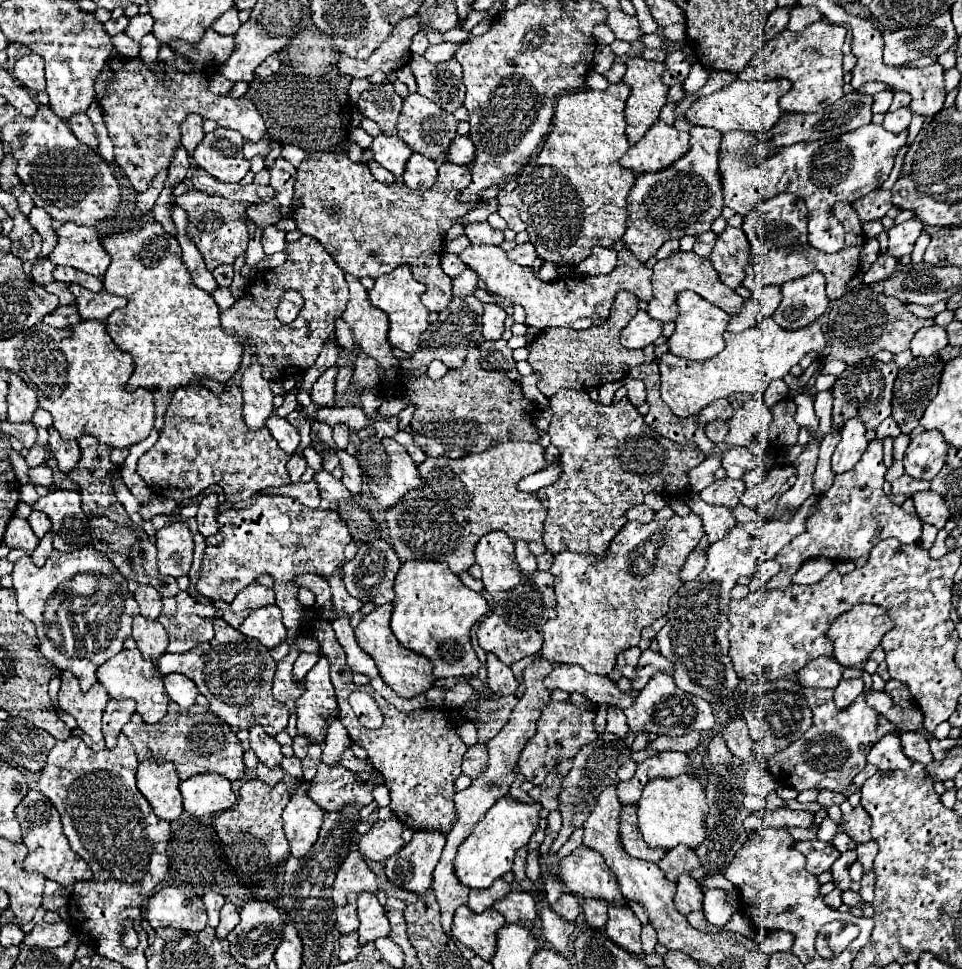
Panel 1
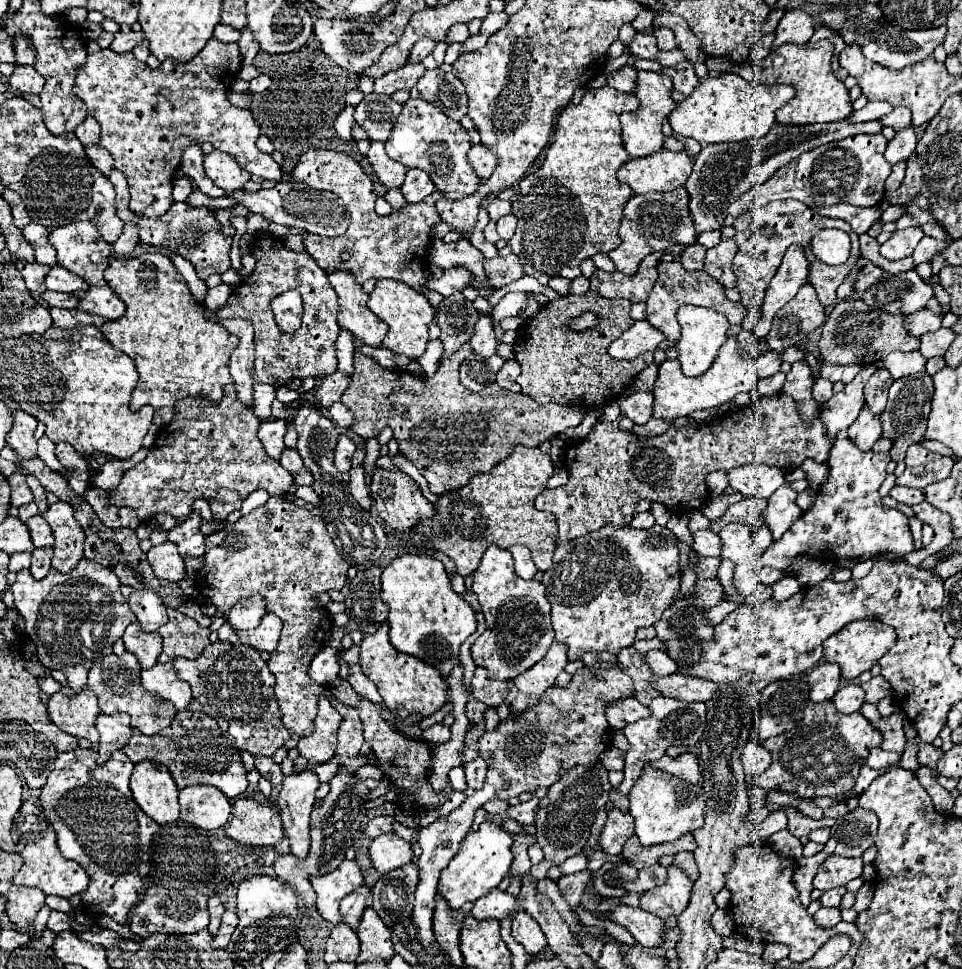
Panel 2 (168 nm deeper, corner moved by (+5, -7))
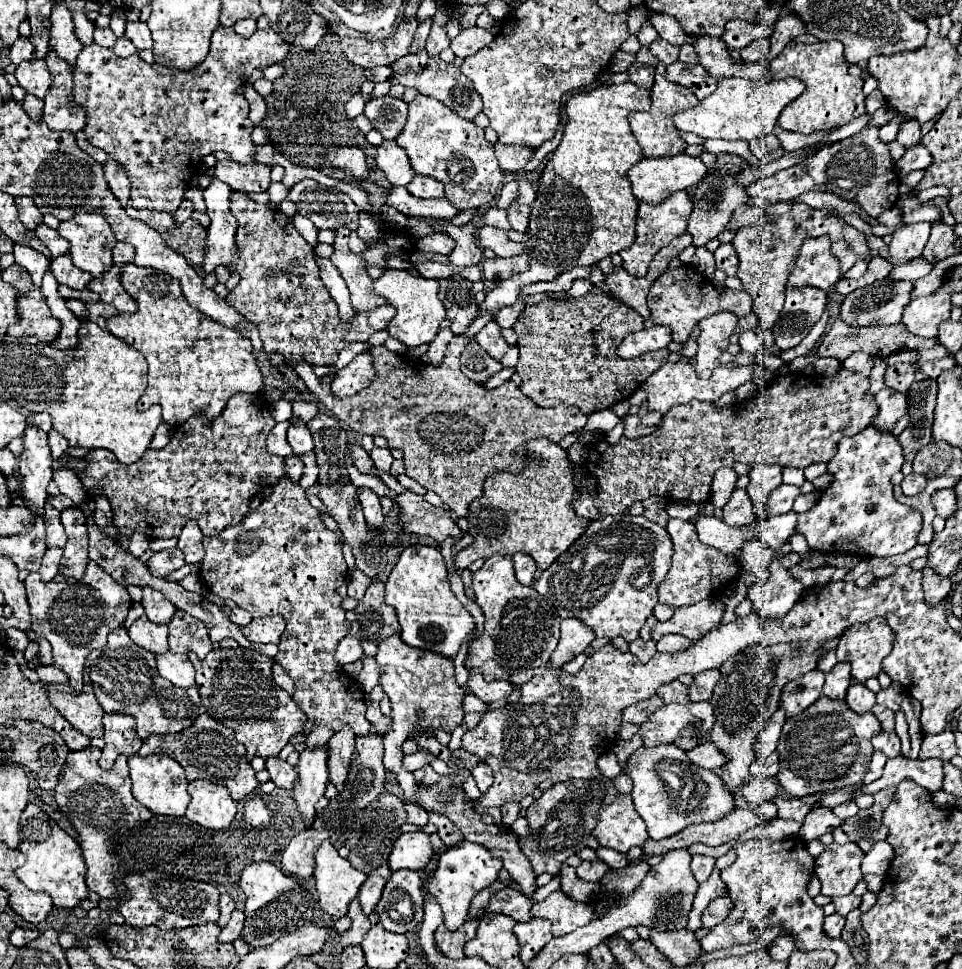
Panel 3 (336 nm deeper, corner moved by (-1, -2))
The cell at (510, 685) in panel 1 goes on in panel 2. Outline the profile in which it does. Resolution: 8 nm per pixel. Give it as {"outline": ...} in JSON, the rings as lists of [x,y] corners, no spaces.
{"outline":[[[483,667],[475,669],[475,675],[471,679],[471,695],[489,705],[489,707],[499,707],[507,699],[507,683],[505,681],[491,681],[487,677],[487,671]]]}

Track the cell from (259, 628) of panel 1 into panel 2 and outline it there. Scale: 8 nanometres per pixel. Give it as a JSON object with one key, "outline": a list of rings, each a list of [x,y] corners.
{"outline":[[[265,613],[259,627],[249,629],[249,631],[235,631],[237,639],[243,645],[249,645],[257,651],[275,651],[277,643],[279,643],[279,633],[281,633],[281,619],[273,613]]]}

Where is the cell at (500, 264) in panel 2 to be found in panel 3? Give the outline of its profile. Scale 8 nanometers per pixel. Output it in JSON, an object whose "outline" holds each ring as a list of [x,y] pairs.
{"outline":[[[519,254],[513,258],[491,258],[491,260],[483,260],[483,276],[485,280],[497,284],[503,282],[519,272],[525,272],[529,264],[529,256],[527,254]]]}

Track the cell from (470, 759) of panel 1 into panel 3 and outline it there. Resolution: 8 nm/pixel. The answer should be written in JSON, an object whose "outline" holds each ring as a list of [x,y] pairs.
{"outline":[[[479,762],[479,764],[471,770],[471,776],[475,778],[477,788],[479,788],[481,792],[485,792],[485,790],[493,784],[493,772],[491,772],[491,768],[489,768],[485,762]]]}

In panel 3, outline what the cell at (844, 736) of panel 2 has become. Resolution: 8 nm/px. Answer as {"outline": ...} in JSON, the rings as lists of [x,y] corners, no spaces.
{"outline":[[[821,696],[795,718],[787,718],[777,744],[779,772],[783,790],[795,798],[809,794],[829,794],[863,784],[863,774],[871,762],[871,738],[881,732],[873,712],[857,714],[845,702]]]}

